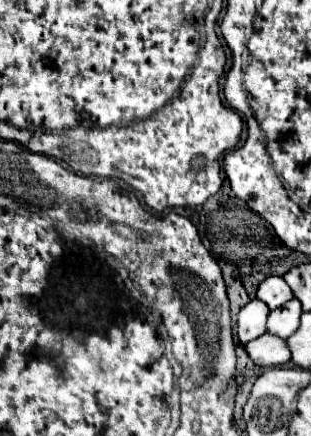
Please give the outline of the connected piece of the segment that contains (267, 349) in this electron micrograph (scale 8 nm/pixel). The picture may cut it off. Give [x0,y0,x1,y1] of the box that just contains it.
[245,335,291,367]

